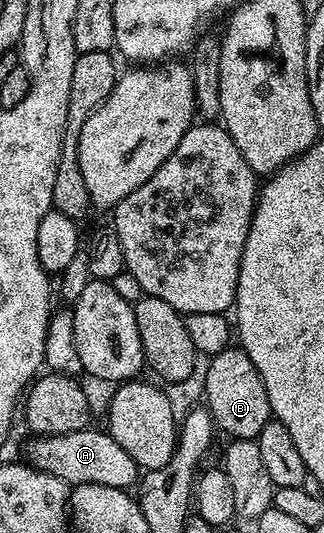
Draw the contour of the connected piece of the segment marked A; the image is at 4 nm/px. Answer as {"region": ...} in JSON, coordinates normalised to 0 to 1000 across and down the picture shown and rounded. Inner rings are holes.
{"region":[[[262,805],[201,816],[114,816],[90,822],[83,867],[120,884],[179,895],[194,906],[275,906],[318,914],[404,916],[423,904],[426,878],[414,857],[352,827],[330,807]],[[423,889],[423,891],[420,891]]]}

